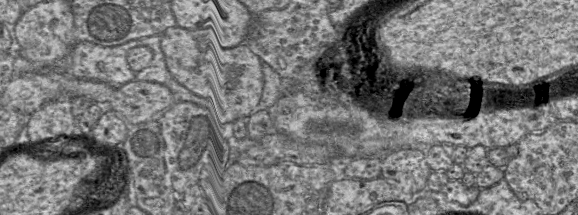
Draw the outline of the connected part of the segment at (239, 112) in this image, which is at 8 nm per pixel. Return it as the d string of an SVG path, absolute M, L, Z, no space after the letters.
M175 26L160 35L160 46L174 79L195 95L208 99L219 124L247 118L260 107L264 84L262 61L246 43L224 48L213 28L191 30Z

